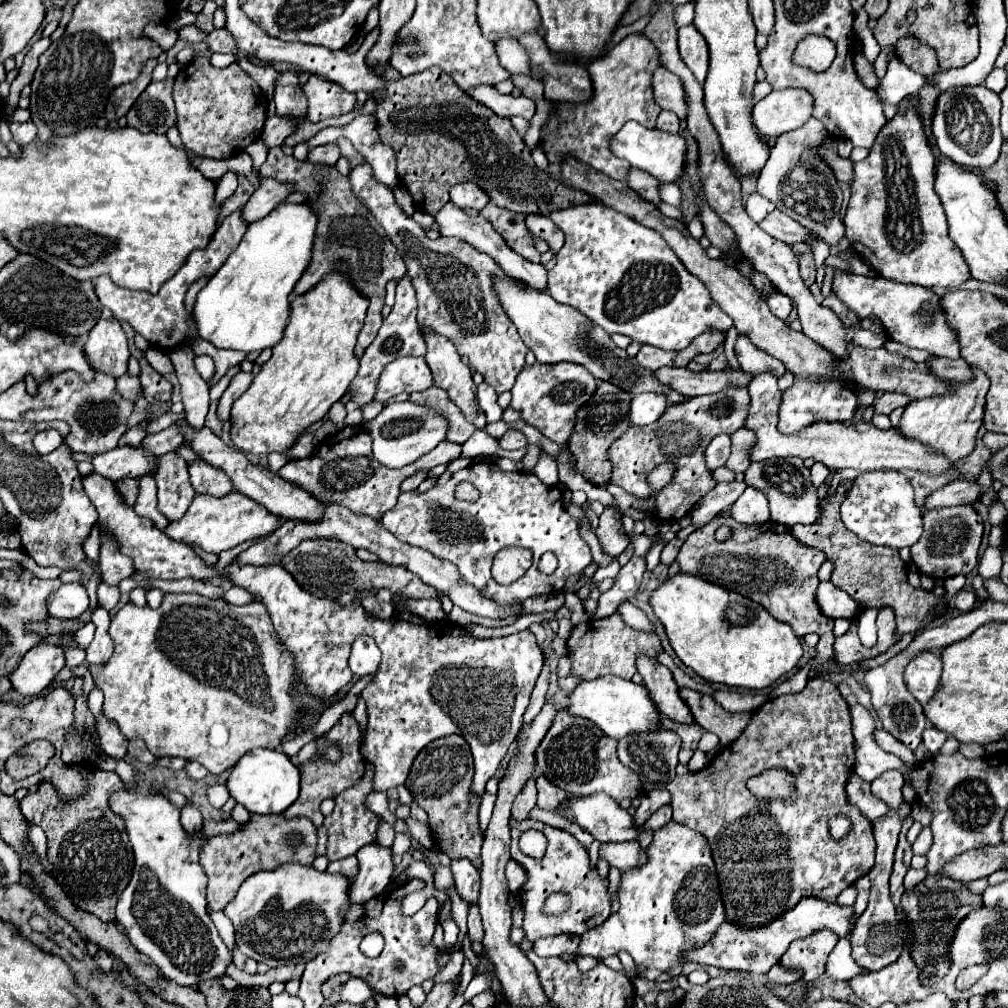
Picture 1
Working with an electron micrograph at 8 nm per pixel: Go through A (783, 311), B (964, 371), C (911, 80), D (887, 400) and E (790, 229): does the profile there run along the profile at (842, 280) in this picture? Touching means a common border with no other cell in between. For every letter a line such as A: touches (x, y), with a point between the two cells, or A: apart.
A: apart
B: touches (946, 357)
C: apart
D: apart
E: apart

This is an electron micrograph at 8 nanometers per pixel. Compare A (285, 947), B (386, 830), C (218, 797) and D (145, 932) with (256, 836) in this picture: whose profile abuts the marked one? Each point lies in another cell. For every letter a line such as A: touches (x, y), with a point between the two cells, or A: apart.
A: touches (264, 869)
B: apart
C: apart
D: touches (205, 873)

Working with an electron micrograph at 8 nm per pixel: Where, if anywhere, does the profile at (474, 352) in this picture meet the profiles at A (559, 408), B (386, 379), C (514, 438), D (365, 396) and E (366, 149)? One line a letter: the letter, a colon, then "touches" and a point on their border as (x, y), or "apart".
A: touches (517, 376)
B: apart
C: apart
D: touches (416, 301)
E: touches (375, 176)

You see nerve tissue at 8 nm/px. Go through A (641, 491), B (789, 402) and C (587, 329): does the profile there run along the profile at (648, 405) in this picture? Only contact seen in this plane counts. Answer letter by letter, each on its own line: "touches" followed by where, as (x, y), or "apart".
A: touches (652, 421)
B: apart
C: touches (655, 393)

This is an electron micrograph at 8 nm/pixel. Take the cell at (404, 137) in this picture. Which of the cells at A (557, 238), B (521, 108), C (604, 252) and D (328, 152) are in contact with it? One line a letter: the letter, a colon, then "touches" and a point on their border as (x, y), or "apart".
A: touches (534, 213)
B: touches (486, 105)
C: touches (568, 207)
D: apart

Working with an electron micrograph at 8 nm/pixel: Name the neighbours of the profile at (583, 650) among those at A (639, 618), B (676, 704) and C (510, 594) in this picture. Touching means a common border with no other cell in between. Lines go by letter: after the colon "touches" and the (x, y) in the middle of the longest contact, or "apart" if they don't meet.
A: touches (630, 625)
B: touches (643, 655)
C: apart

